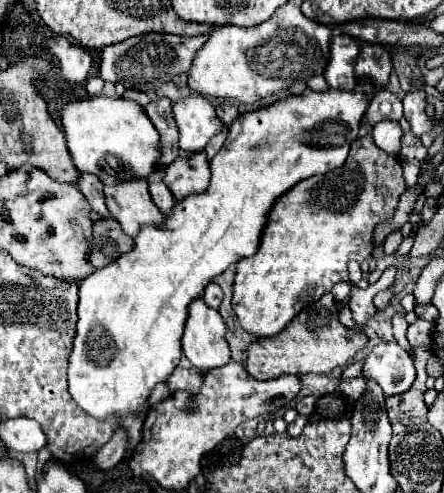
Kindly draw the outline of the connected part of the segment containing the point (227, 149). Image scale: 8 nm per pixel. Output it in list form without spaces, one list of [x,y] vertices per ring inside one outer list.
[[[357,80],[355,90],[325,90],[325,92],[313,92],[313,90],[305,90],[303,96],[287,96],[285,100],[279,100],[271,106],[265,108],[257,108],[251,112],[245,112],[243,116],[237,116],[235,122],[229,126],[229,136],[223,144],[223,148],[213,156],[211,160],[211,182],[209,188],[201,194],[189,194],[189,198],[183,198],[181,202],[177,202],[171,210],[169,216],[165,216],[165,222],[161,222],[161,226],[143,226],[137,234],[137,238],[133,238],[133,250],[129,254],[123,254],[121,258],[117,258],[115,262],[111,262],[105,268],[95,270],[93,274],[89,274],[89,278],[83,278],[79,284],[79,322],[77,322],[77,336],[73,340],[73,348],[71,348],[71,356],[69,356],[69,392],[73,396],[73,400],[91,416],[95,418],[107,418],[109,414],[119,414],[121,416],[121,426],[127,430],[129,434],[129,446],[137,446],[141,440],[141,428],[143,428],[143,412],[149,408],[149,394],[151,390],[172,374],[173,370],[179,364],[182,356],[181,336],[183,336],[183,328],[185,328],[185,320],[189,316],[189,304],[197,298],[203,296],[205,286],[219,274],[223,274],[233,262],[239,262],[241,258],[253,256],[257,252],[261,234],[265,230],[265,222],[269,216],[269,210],[273,206],[273,202],[285,192],[291,190],[297,182],[313,176],[313,174],[327,174],[335,168],[341,168],[347,160],[349,154],[349,146],[351,142],[357,138],[359,132],[359,122],[371,102],[371,98],[375,96],[377,90],[373,90],[373,86],[369,86],[369,82],[361,82]]]

